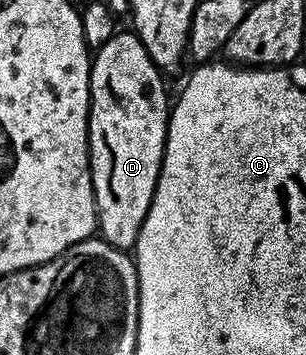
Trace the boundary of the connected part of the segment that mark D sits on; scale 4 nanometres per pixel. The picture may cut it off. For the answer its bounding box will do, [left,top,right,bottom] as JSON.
[88,31,170,250]

